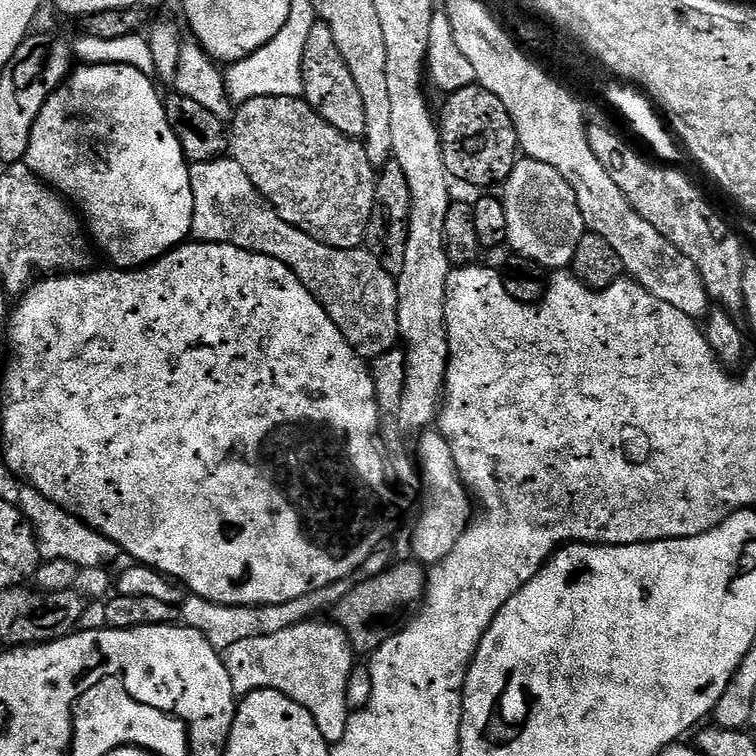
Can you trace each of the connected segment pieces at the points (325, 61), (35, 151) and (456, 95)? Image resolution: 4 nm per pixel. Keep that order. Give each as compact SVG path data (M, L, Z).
M317 22L306 37L306 50L302 50L302 78L304 79L303 99L330 126L348 137L363 137L366 130L366 110L362 94L354 83L346 58L330 34L330 26Z
M113 62L113 64L85 63L68 73L67 80L50 94L50 98L42 106L38 118L34 122L34 130L30 134L30 146L24 155L23 163L34 175L45 184L56 189L69 205L82 217L86 231L94 241L95 247L108 255L109 265L120 270L135 270L161 260L172 251L179 248L192 236L194 222L194 190L190 186L189 163L182 154L182 146L178 146L178 138L174 138L174 130L170 130L170 122L164 120L164 102L161 93L156 93L157 85L153 77L142 74L130 64Z
M474 83L462 90L451 93L448 100L438 112L438 127L440 130L440 145L442 146L442 158L444 159L444 170L453 181L461 180L464 184L492 184L507 180L512 173L512 168L518 159L518 145L516 143L516 131L514 122L502 106L502 102L490 90L481 88Z

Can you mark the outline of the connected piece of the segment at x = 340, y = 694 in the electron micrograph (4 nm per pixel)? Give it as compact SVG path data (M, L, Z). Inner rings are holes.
M308 619L278 634L243 639L230 646L223 657L232 691L237 697L248 696L254 690L278 690L286 694L286 698L310 710L318 730L322 730L322 738L331 746L342 742L346 734L350 715L346 688L350 686L354 653L344 629L335 622L323 624L322 620Z

